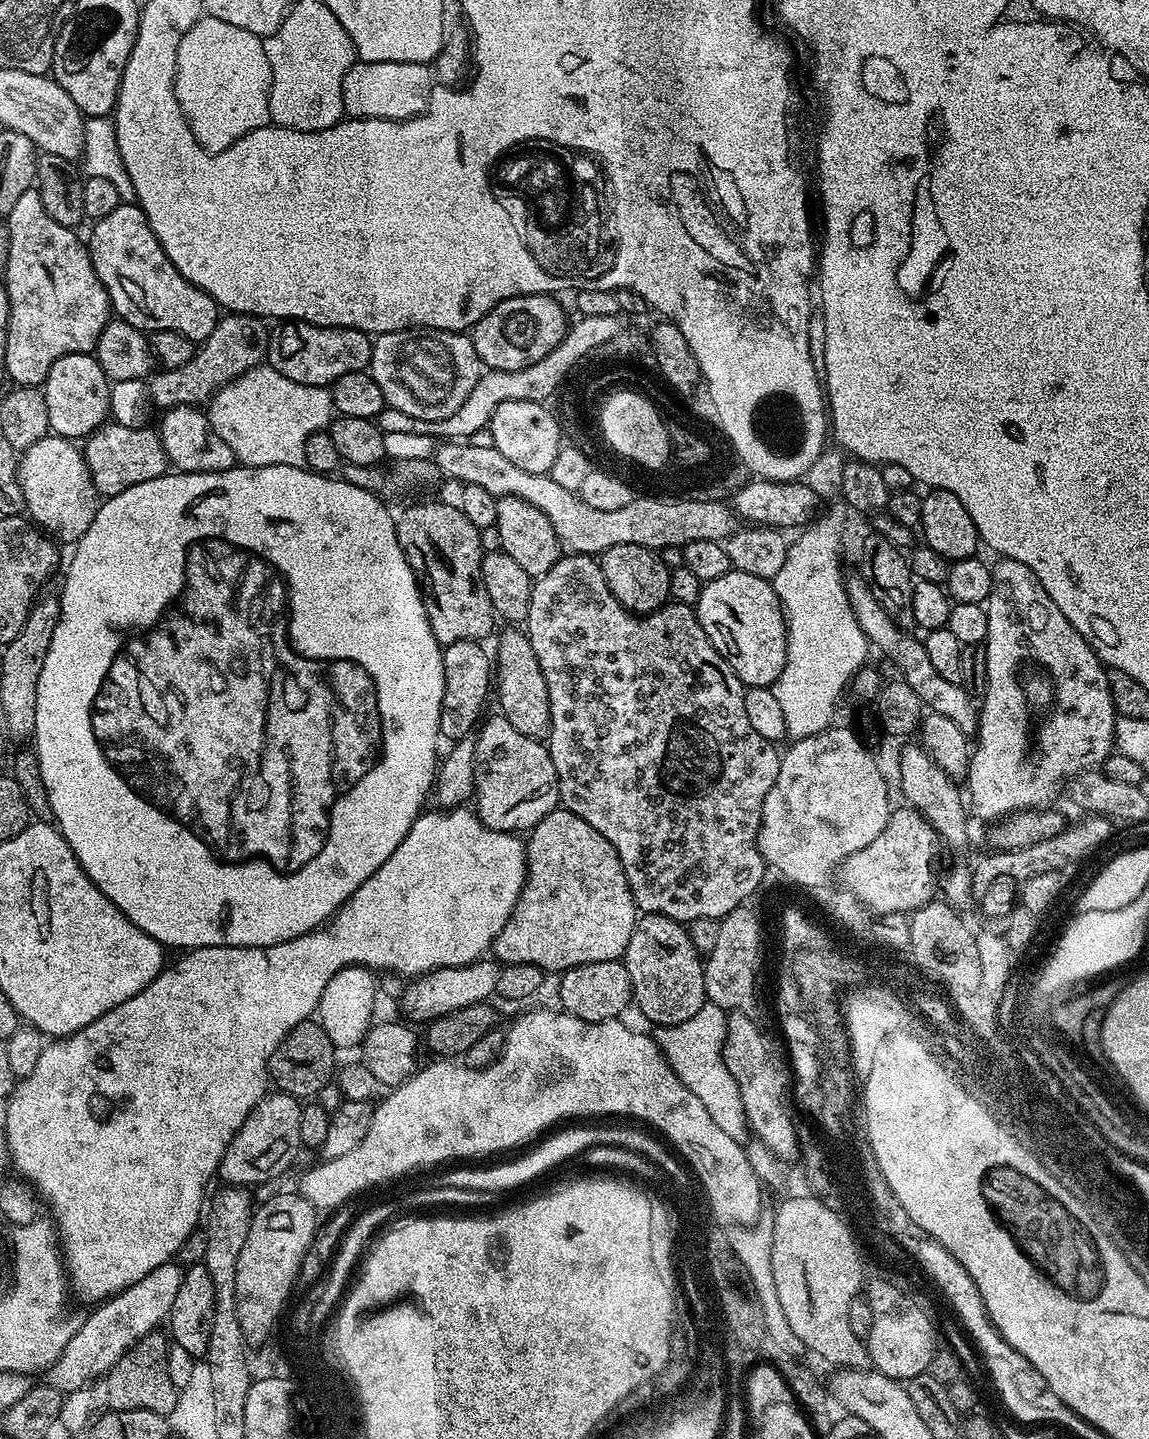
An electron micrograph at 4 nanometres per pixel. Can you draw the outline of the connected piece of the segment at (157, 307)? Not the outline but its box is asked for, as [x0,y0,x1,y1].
[86,203,222,342]

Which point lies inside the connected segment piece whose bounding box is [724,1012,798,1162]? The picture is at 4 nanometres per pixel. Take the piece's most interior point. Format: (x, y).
(764, 1085)

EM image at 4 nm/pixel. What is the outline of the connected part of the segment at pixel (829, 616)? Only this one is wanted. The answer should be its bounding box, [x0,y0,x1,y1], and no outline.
[770,512,870,741]

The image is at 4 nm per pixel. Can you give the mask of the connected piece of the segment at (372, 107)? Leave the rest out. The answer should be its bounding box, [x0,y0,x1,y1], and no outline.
[342,60,433,120]

